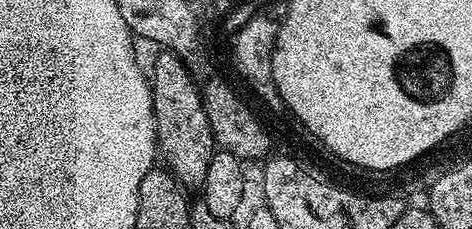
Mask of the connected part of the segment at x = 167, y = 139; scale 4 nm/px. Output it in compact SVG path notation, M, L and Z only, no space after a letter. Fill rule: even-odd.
M169 50L159 51L159 56L154 60L154 76L152 72L152 95L154 98L154 126L156 129L156 144L160 149L160 156L162 156L166 161L164 161L165 167L168 169L171 176L174 177L175 180L178 181L179 185L183 189L191 190L190 188L194 188L194 190L201 189L202 183L204 182L204 178L208 174L208 166L210 165L210 160L213 158L214 153L216 151L216 141L214 139L214 131L212 130L212 126L209 122L209 116L205 110L205 103L202 100L202 95L199 92L198 83L195 80L195 77L190 74L189 70L185 66L185 62L181 59L181 57L175 55L173 52Z

